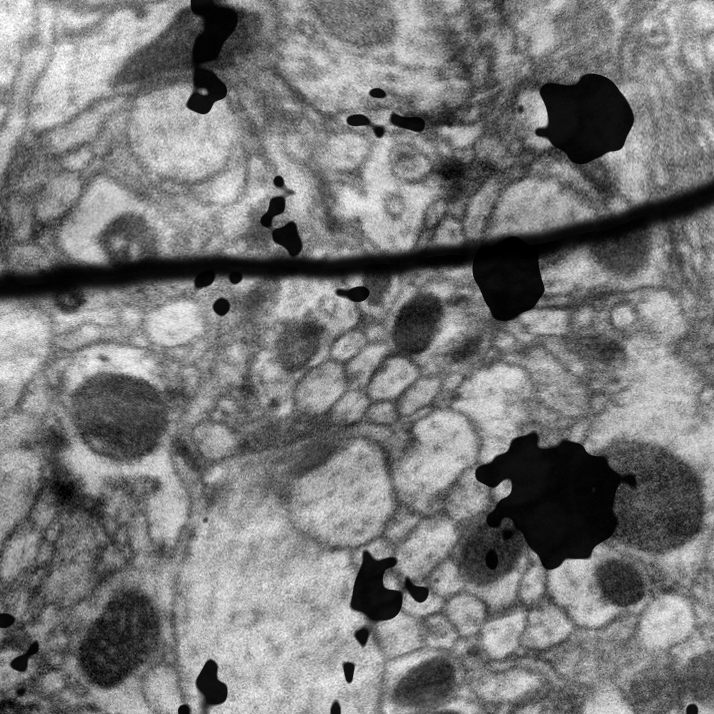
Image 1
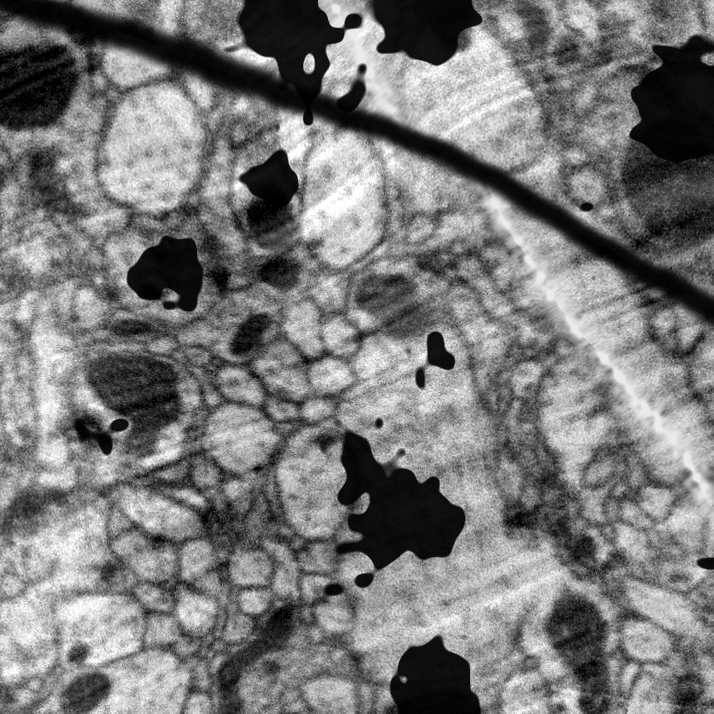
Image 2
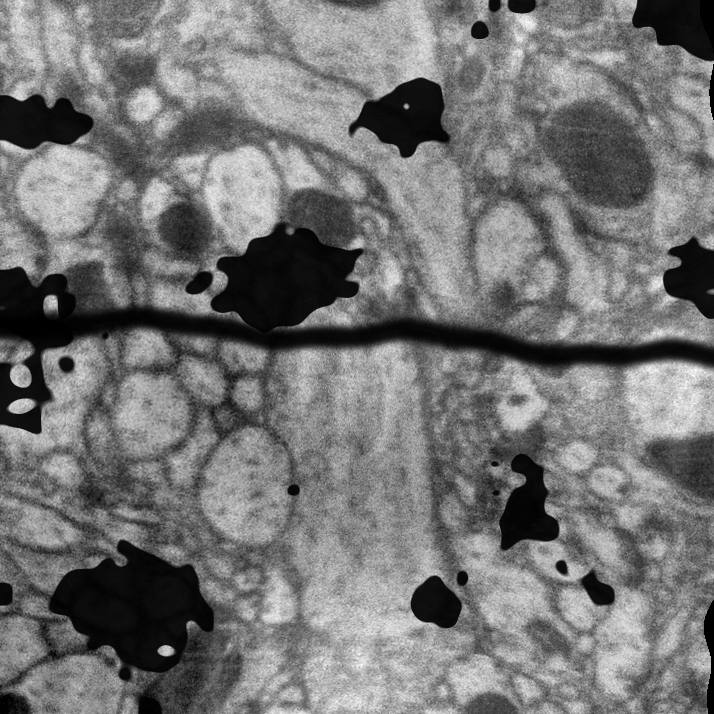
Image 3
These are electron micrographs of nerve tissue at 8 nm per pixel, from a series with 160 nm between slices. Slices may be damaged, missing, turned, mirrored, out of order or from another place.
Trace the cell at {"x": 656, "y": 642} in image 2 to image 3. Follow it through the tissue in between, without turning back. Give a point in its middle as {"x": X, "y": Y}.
{"x": 578, "y": 607}

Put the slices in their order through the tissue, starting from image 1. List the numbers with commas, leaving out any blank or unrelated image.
1, 2, 3

